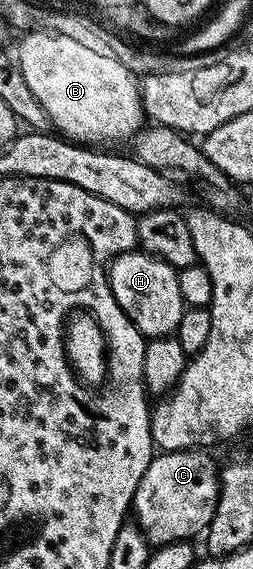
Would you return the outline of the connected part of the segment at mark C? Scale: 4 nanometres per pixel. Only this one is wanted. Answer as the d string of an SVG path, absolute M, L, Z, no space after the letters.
M206 449L158 453L144 469L144 477L136 485L132 515L144 538L155 548L193 540L193 535L201 536L209 527L222 488L219 464L214 464L210 454Z

